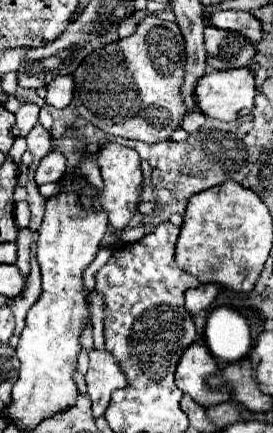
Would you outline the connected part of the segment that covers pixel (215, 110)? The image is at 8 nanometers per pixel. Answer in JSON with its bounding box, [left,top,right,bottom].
[196,68,254,122]

